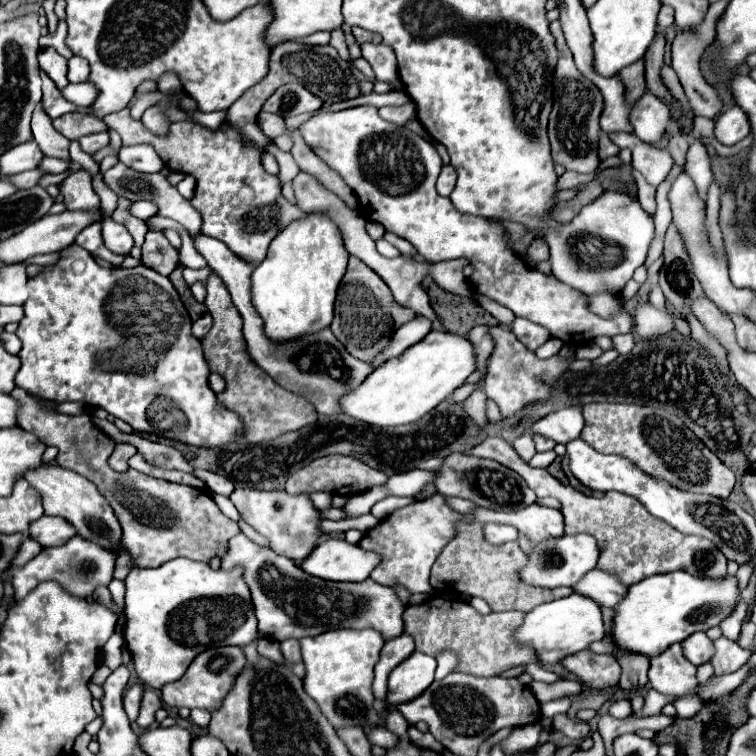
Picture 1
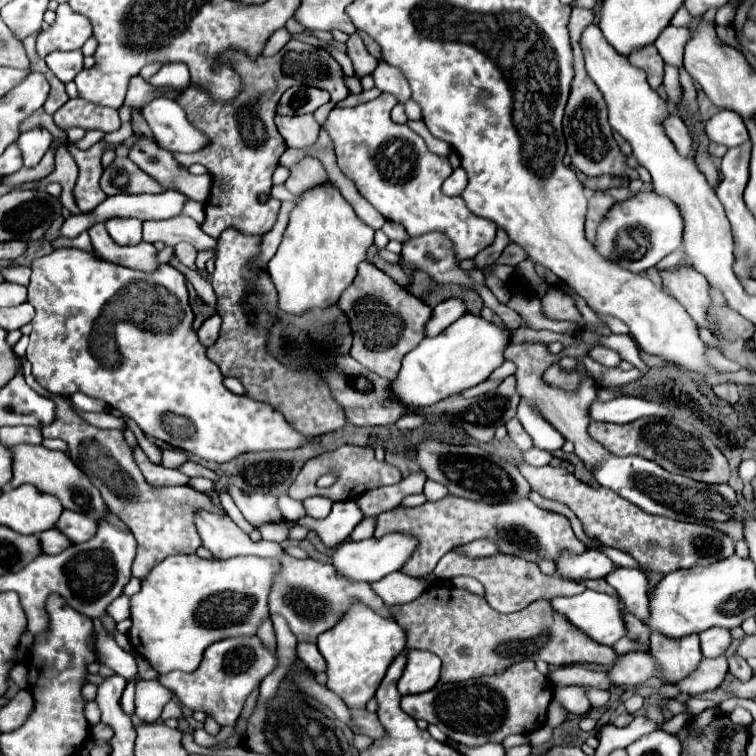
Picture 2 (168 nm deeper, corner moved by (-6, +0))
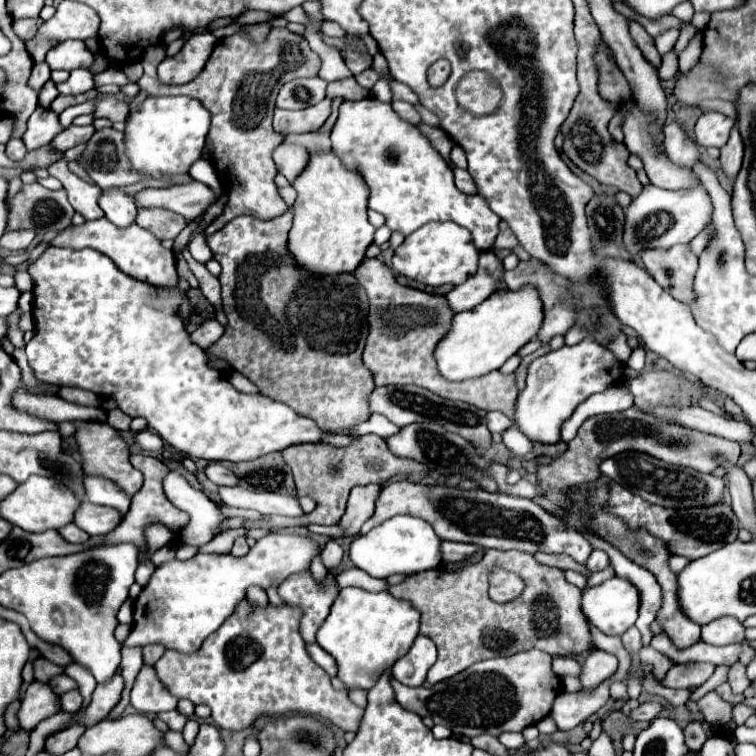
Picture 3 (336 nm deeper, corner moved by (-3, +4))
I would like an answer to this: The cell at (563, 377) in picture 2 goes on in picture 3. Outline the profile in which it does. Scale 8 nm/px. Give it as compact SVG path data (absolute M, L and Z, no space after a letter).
M591 338L575 346L563 346L557 352L549 352L545 356L535 358L527 368L527 386L519 394L517 400L517 424L519 430L533 442L541 444L555 444L559 442L561 424L573 414L573 410L587 400L591 394L603 392L623 378L623 362L617 356L597 344Z

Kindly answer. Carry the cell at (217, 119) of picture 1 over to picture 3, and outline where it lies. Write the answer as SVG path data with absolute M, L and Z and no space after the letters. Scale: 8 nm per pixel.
M149 96L141 102L141 106L125 122L125 154L127 154L127 160L137 174L149 176L149 178L187 174L191 164L201 158L201 152L205 147L205 136L209 132L209 124L211 124L211 116L201 106L199 100L193 100L187 96Z

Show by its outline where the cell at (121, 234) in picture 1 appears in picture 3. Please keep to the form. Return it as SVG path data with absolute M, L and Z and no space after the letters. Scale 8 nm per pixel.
M123 188L103 190L99 196L99 206L105 212L105 218L111 220L119 228L133 224L133 220L137 216L135 196L127 194Z

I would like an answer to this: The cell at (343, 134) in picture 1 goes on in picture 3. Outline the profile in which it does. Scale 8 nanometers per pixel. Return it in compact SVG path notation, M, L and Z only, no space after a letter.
M373 96L359 102L345 100L339 106L339 118L331 130L331 144L333 144L333 152L339 154L343 164L347 164L347 168L359 172L365 178L365 182L371 188L369 208L383 214L385 226L389 226L393 232L401 232L403 236L409 236L411 232L415 232L419 226L427 222L449 220L471 232L477 250L489 250L491 244L495 242L495 236L499 232L497 224L501 218L487 206L483 196L479 194L469 196L455 188L453 170L449 168L449 164L441 158L441 154L431 146L427 136L417 126L399 118L399 114L391 108L391 104L385 104Z

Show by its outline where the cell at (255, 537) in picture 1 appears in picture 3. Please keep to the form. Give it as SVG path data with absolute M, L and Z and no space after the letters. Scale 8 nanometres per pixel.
M320 554L313 558L309 570L316 581L322 582L324 580L327 570L321 561Z

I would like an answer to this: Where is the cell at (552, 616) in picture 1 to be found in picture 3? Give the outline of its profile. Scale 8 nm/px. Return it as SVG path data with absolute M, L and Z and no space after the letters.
M613 576L595 588L583 590L583 614L605 634L623 634L637 620L639 590Z

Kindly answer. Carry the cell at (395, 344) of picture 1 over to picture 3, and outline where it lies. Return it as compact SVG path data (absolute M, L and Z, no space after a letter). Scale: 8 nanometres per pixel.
M483 252L478 261L478 270L471 280L455 286L447 298L453 308L453 312L463 312L471 310L483 300L487 300L499 286L503 274L503 264L493 252Z

